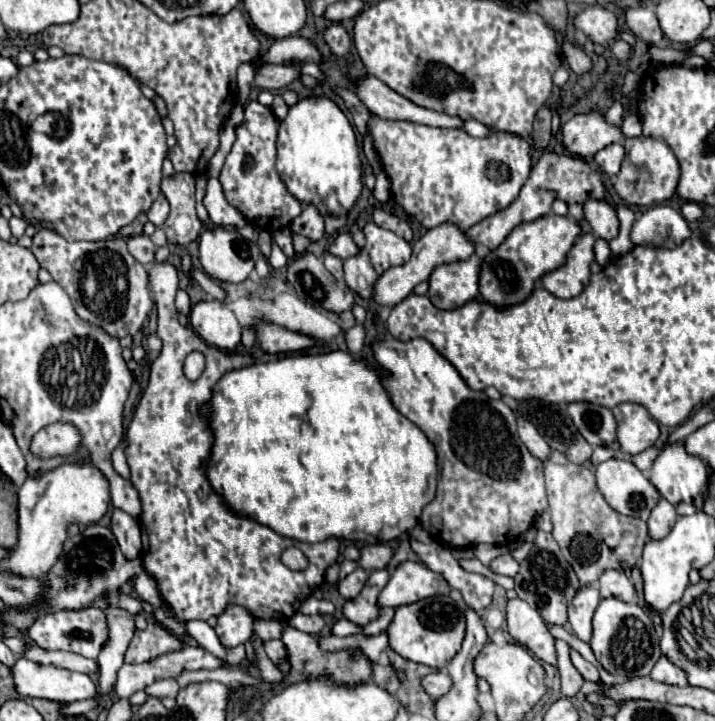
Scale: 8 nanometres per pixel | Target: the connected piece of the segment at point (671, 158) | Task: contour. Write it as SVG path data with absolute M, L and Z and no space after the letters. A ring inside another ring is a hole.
M639 136L639 138L627 138L623 146L627 154L619 174L613 178L617 194L631 206L651 206L669 200L675 194L681 172L679 172L679 162L673 150L667 146L667 142L659 138Z

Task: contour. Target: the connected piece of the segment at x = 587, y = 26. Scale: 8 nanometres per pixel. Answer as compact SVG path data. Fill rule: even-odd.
M589 6L575 16L575 28L583 30L595 44L605 44L617 38L617 16L603 6Z

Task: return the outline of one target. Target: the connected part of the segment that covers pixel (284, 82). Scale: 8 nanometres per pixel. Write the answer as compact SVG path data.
M265 64L257 70L255 86L263 90L283 90L291 86L295 80L301 78L297 66L279 66L279 64Z

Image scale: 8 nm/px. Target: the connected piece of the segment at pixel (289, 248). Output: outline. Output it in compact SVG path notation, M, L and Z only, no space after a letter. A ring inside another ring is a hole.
M289 228L277 230L277 232L273 234L273 240L277 242L277 246L283 250L283 254L285 254L287 258L293 258L293 256L295 256L295 252L293 252L293 240L291 240Z

